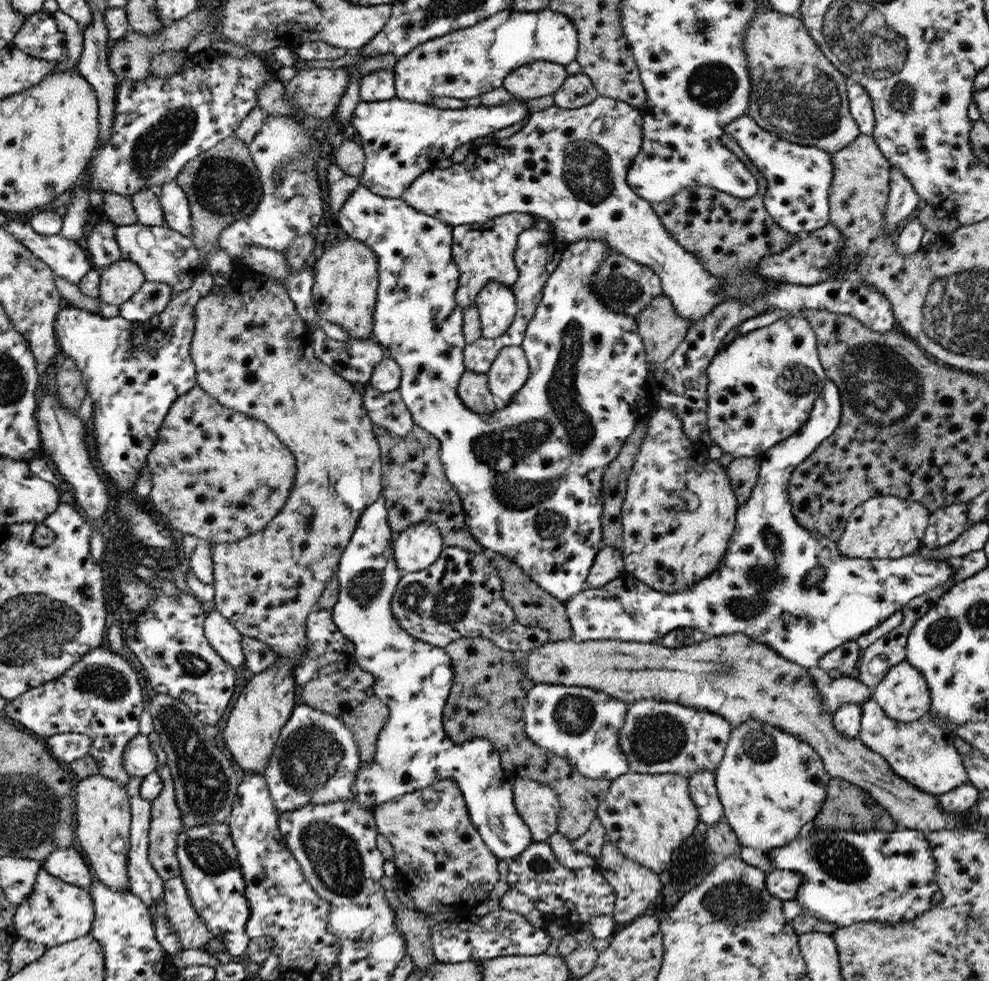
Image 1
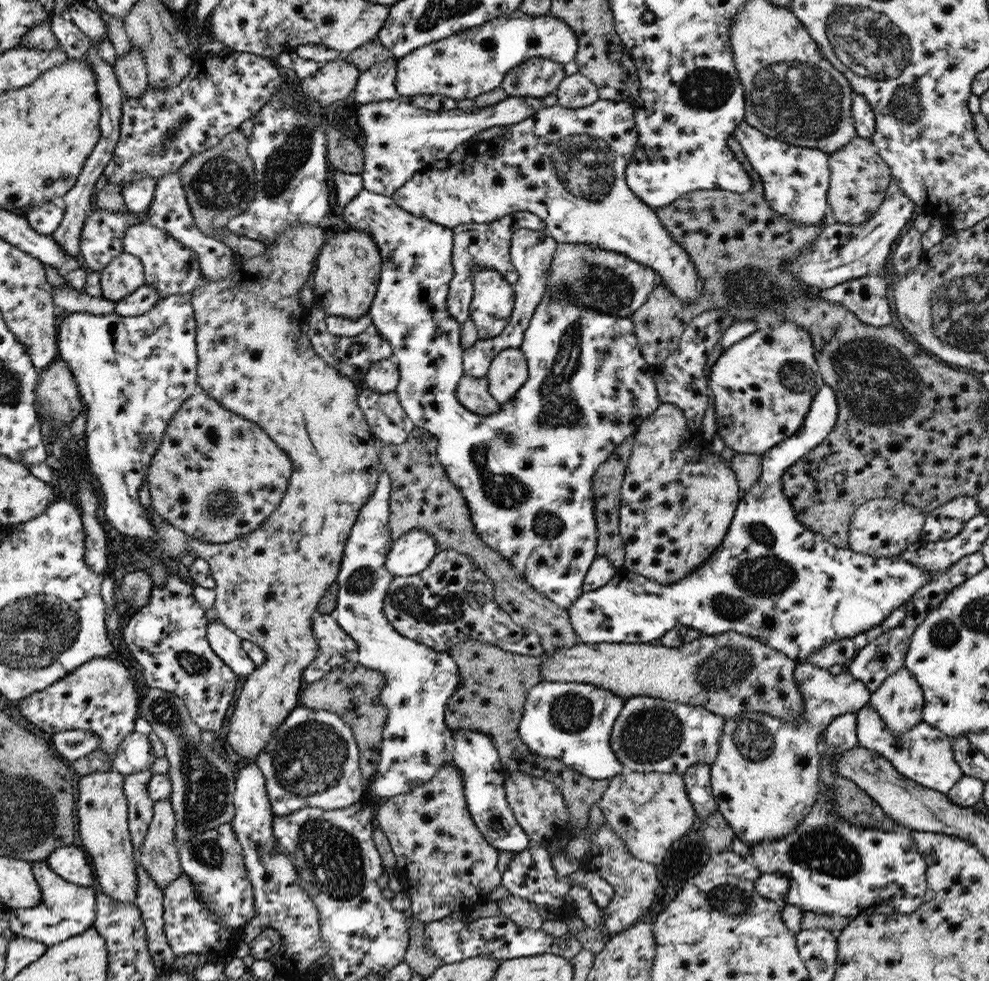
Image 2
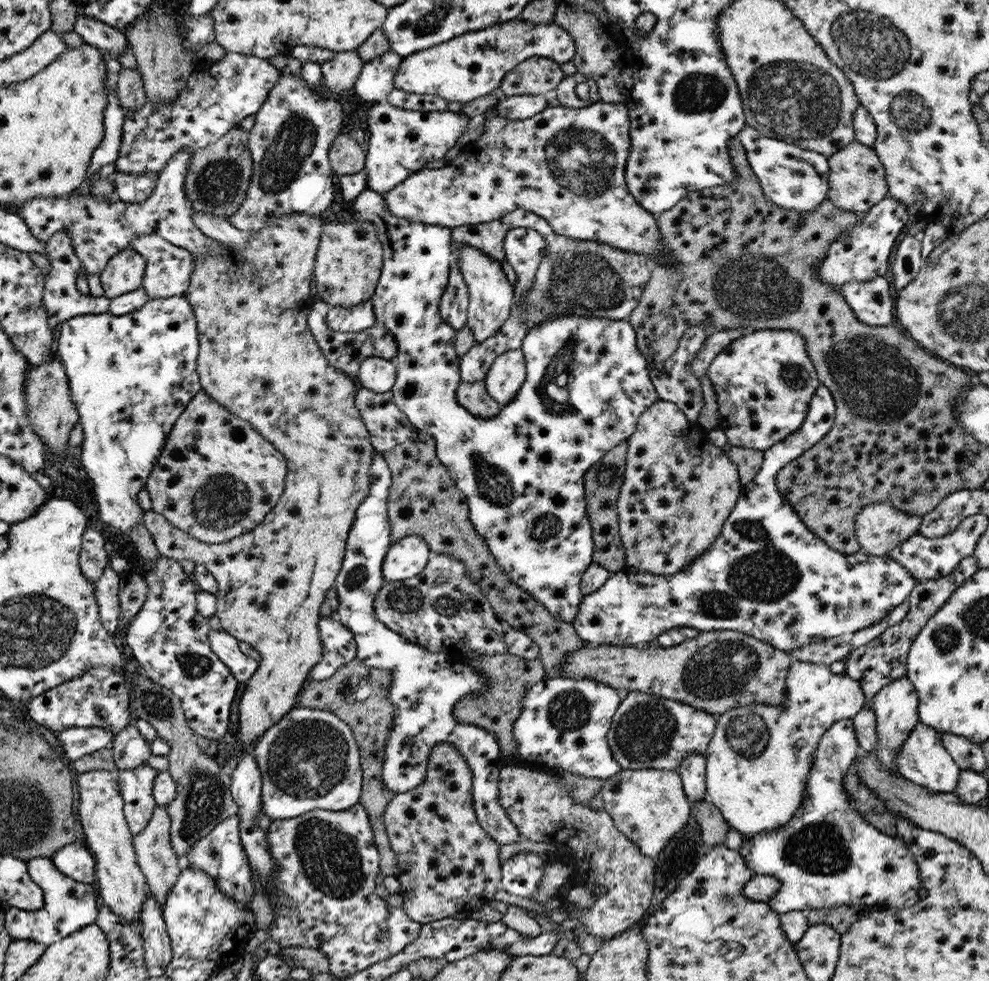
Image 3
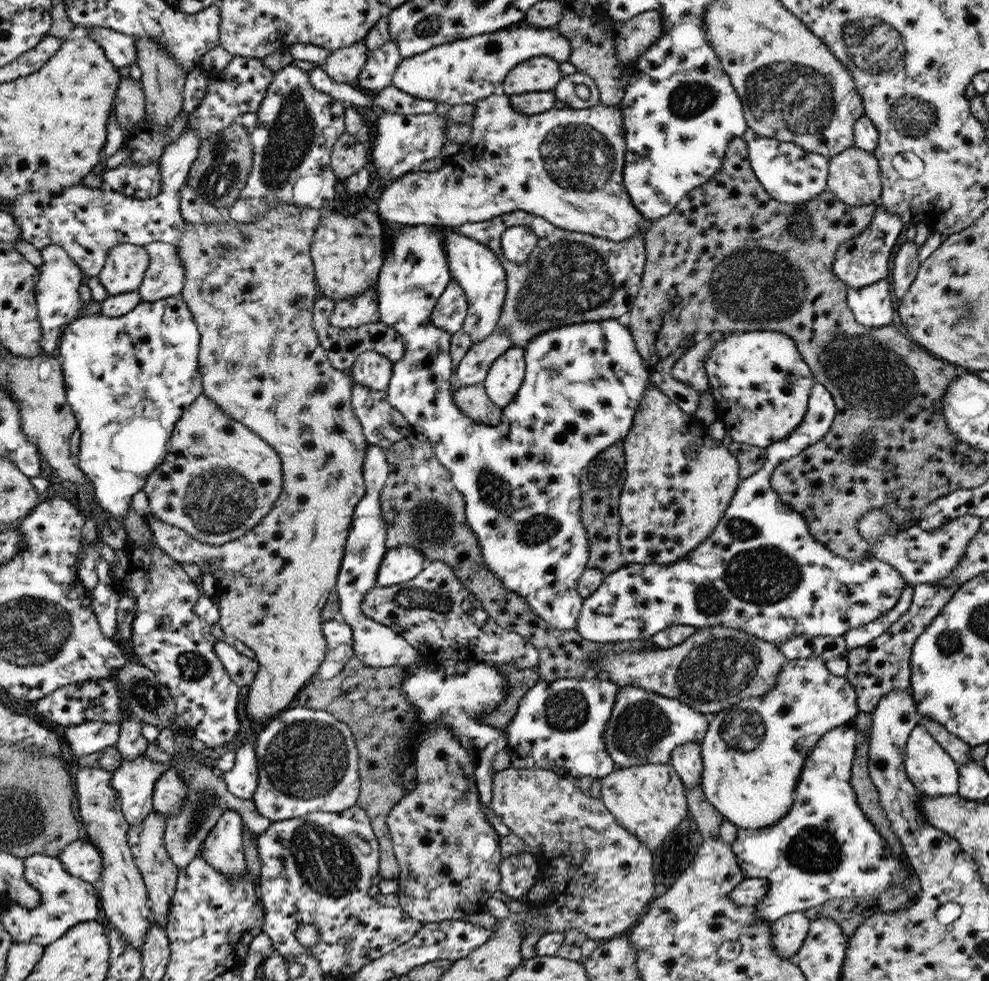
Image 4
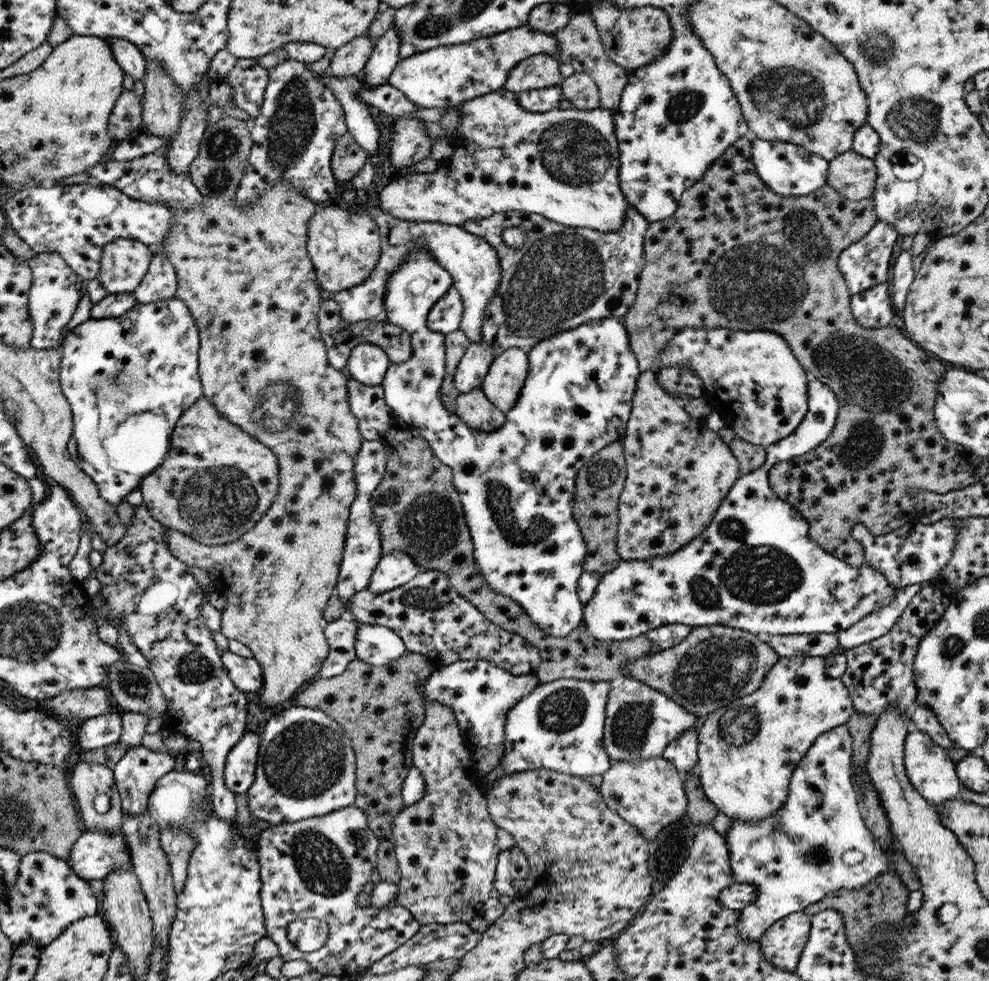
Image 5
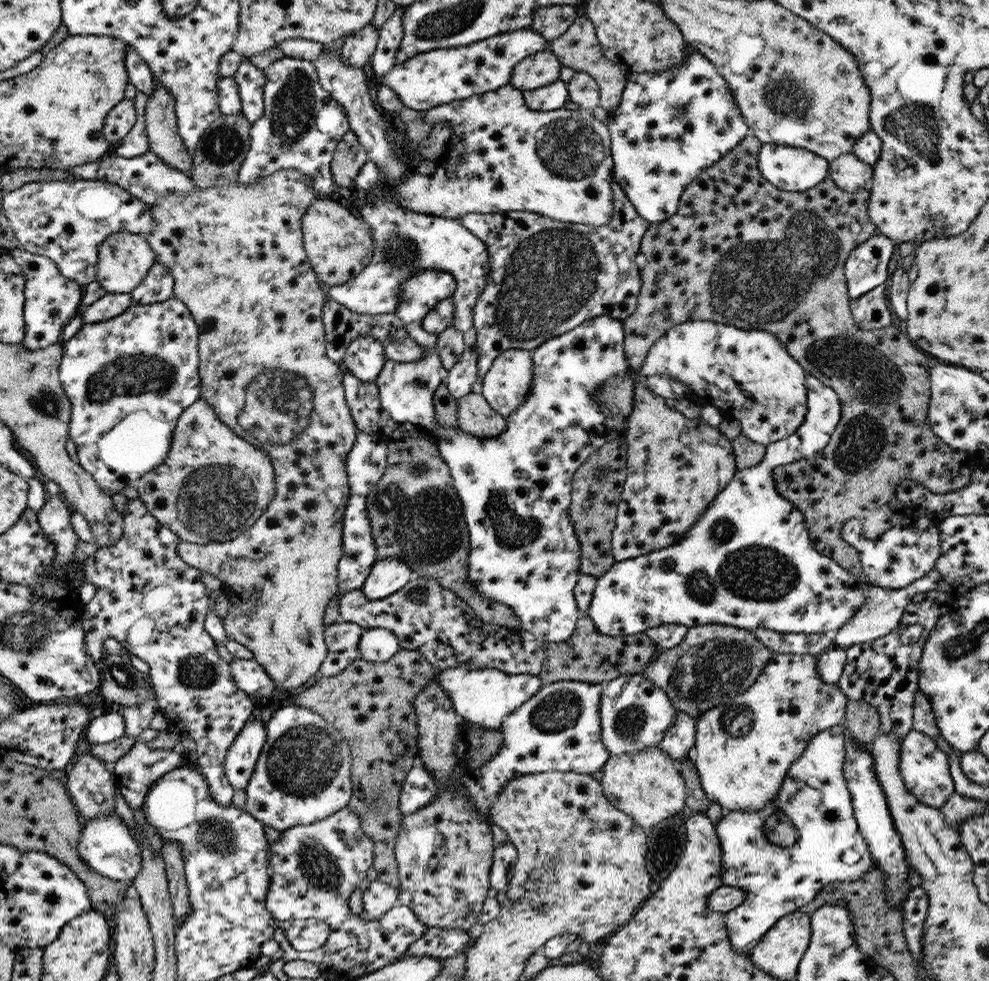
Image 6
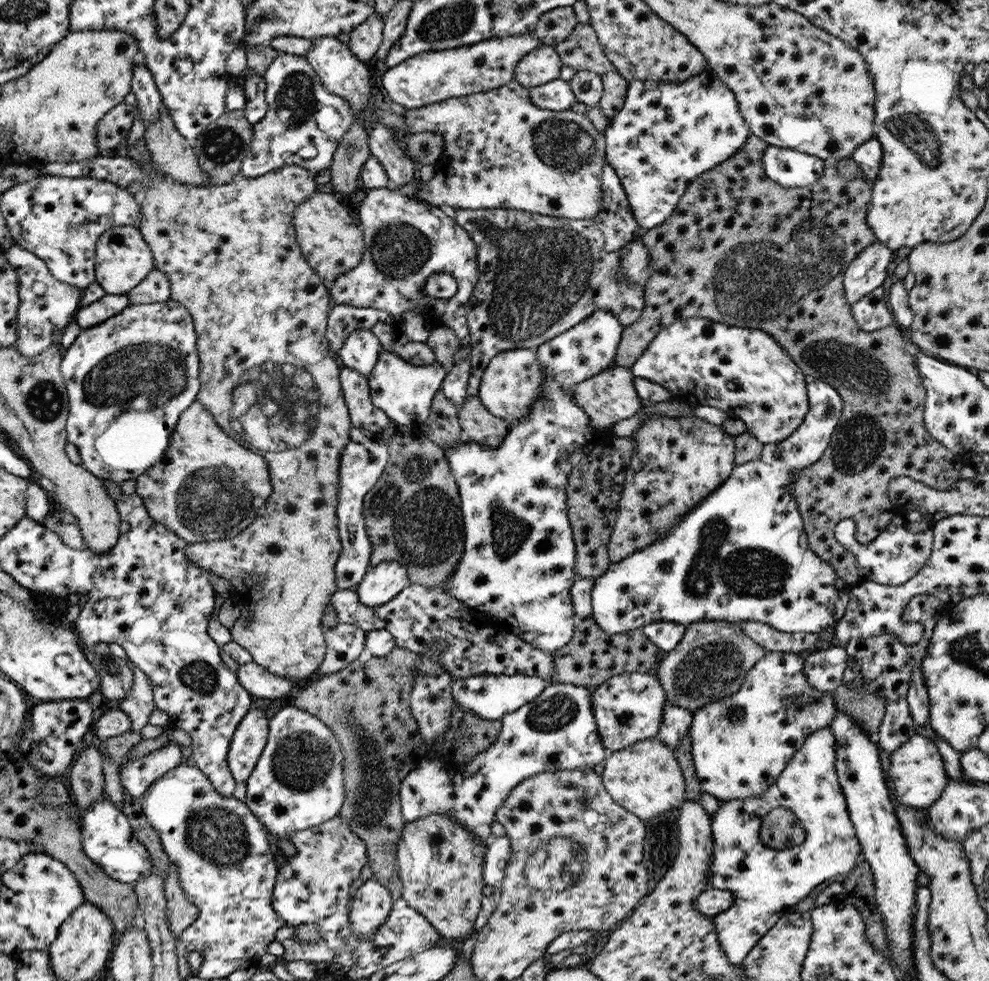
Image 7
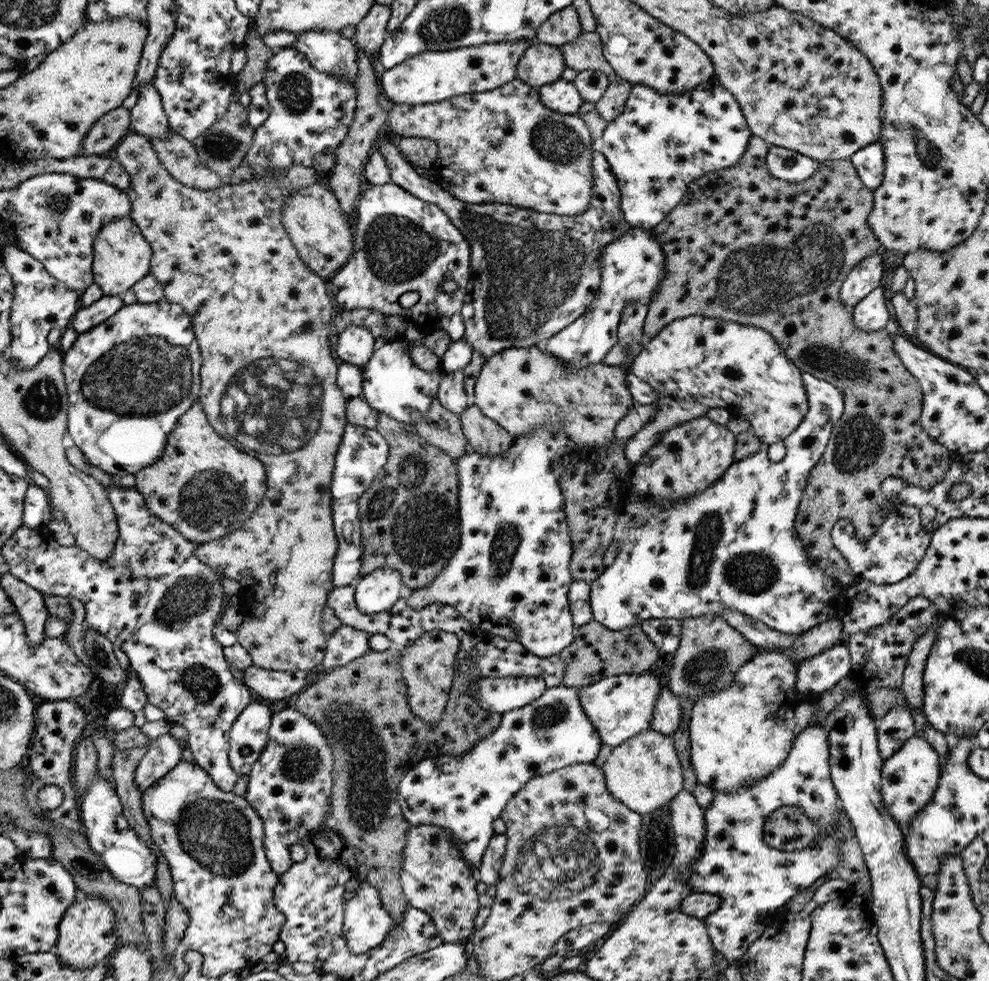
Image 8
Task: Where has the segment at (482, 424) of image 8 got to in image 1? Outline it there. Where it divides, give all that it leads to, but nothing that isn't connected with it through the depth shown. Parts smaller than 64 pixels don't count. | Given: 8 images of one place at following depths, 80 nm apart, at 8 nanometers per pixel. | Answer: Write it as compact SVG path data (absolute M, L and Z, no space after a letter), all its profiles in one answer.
M464 371L457 388L458 398L472 412L492 414L496 410L487 374Z

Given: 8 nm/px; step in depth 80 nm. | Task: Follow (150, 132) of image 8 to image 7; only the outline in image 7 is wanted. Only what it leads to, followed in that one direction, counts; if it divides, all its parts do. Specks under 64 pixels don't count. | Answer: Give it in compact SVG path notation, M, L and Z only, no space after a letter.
M140 61L135 62L134 76L131 80L131 91L137 98L140 116L143 118L145 125L148 126L157 119L163 100L161 99L153 74Z

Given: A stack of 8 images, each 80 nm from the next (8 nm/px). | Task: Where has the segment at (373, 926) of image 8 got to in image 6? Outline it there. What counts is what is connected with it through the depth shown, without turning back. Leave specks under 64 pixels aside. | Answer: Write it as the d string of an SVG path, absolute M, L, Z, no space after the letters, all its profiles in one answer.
M376 879L362 893L364 910L361 915L365 919L385 918L386 913L398 905L398 899L399 892L396 888Z

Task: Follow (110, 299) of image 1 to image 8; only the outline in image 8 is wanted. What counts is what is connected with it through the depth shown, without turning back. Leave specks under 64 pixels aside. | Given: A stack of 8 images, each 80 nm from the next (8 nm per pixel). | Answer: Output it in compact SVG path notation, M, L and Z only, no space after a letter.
M130 215L126 218L115 218L112 222L105 224L95 236L92 252L95 283L106 296L122 296L123 292L130 290L151 273L154 250L143 235L142 229Z

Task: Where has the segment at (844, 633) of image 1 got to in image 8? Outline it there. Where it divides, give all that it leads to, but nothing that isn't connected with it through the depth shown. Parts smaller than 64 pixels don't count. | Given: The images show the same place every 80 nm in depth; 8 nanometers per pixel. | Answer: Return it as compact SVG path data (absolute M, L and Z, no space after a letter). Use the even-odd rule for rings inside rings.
M802 373L802 381L804 381L804 388L806 389L807 400L809 410L804 415L802 422L796 427L794 432L791 432L786 438L782 439L786 448L785 457L778 461L772 462L768 459L768 447L769 444L762 443L760 450L742 460L735 460L728 468L728 471L716 481L711 484L706 490L695 494L692 500L688 502L680 502L680 504L674 504L672 508L672 502L666 502L667 498L659 497L659 500L641 500L639 496L635 496L631 492L630 486L626 483L623 485L623 492L621 501L619 502L619 508L617 509L617 523L614 529L613 540L619 542L620 550L616 560L613 560L612 564L605 567L603 573L594 581L590 582L590 606L593 614L593 619L601 622L604 626L610 630L622 630L629 626L637 626L641 624L643 620L648 619L664 619L674 618L678 620L692 619L692 617L698 617L702 615L720 616L720 613L724 611L724 608L728 610L736 610L750 618L762 621L764 624L779 630L784 634L801 634L807 630L812 630L815 626L830 620L833 615L841 614L843 606L843 595L841 593L841 583L834 577L828 576L816 563L815 560L809 559L806 554L803 542L796 536L797 510L799 502L801 501L802 491L805 487L806 481L810 474L810 470L816 466L815 464L820 460L822 453L825 451L826 445L831 437L834 425L841 419L845 408L843 394L830 382L821 380L819 377L813 376L811 373ZM640 520L646 520L644 528L640 526ZM688 528L688 532L686 532Z

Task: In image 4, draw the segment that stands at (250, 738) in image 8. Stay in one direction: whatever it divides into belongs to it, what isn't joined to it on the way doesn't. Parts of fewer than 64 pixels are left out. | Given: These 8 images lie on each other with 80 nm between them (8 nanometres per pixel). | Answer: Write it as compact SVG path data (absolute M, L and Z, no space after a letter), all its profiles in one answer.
M242 745L235 751L236 761L230 771L222 772L230 794L252 801L259 786L259 761L255 747Z

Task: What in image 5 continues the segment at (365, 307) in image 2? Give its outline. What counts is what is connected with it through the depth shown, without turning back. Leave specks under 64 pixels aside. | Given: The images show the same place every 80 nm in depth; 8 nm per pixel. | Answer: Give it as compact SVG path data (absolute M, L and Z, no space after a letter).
M333 204L317 205L308 227L307 251L315 263L320 284L328 295L363 283L375 270L383 252L379 225L370 213L350 214Z

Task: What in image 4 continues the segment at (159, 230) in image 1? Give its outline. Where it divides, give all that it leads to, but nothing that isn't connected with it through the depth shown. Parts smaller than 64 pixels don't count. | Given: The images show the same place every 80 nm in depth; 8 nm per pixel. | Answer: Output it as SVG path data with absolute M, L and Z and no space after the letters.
M151 242L143 245L150 257L150 266L139 288L143 302L176 297L184 288L185 270L176 245Z

